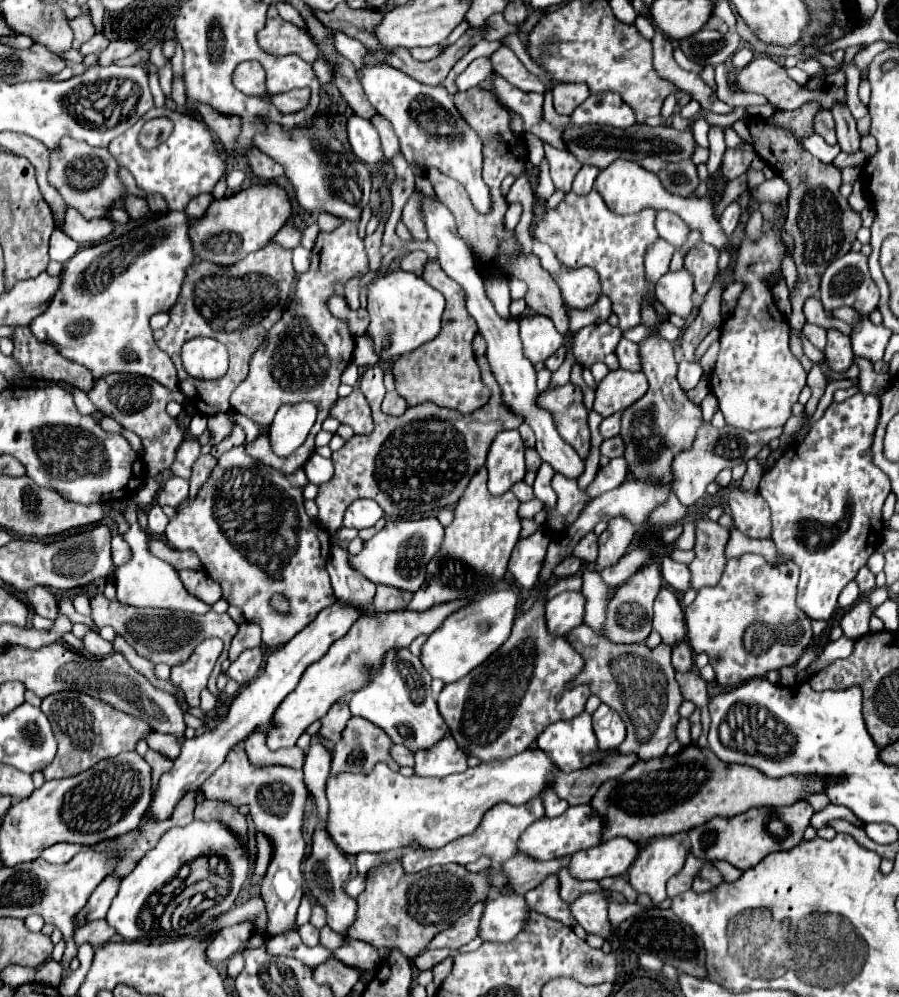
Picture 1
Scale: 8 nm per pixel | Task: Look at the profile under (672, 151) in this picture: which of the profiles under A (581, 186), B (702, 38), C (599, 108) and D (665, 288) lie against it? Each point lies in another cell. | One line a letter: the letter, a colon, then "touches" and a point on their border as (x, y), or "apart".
A: touches (592, 164)
B: apart
C: touches (602, 124)
D: apart

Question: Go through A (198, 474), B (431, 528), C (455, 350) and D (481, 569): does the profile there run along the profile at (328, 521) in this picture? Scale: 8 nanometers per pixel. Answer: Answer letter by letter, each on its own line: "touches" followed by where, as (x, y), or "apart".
A: apart
B: touches (397, 518)
C: touches (447, 407)
D: touches (467, 484)

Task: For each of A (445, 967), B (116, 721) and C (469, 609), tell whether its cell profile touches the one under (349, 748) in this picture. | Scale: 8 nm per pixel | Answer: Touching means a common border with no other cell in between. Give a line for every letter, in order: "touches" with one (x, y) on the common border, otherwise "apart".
A: apart
B: apart
C: apart

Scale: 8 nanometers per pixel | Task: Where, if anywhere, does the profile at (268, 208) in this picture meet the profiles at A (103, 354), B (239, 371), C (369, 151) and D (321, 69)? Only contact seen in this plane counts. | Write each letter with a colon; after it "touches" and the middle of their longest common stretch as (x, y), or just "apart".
A: touches (190, 241)
B: touches (234, 262)
C: apart
D: apart

